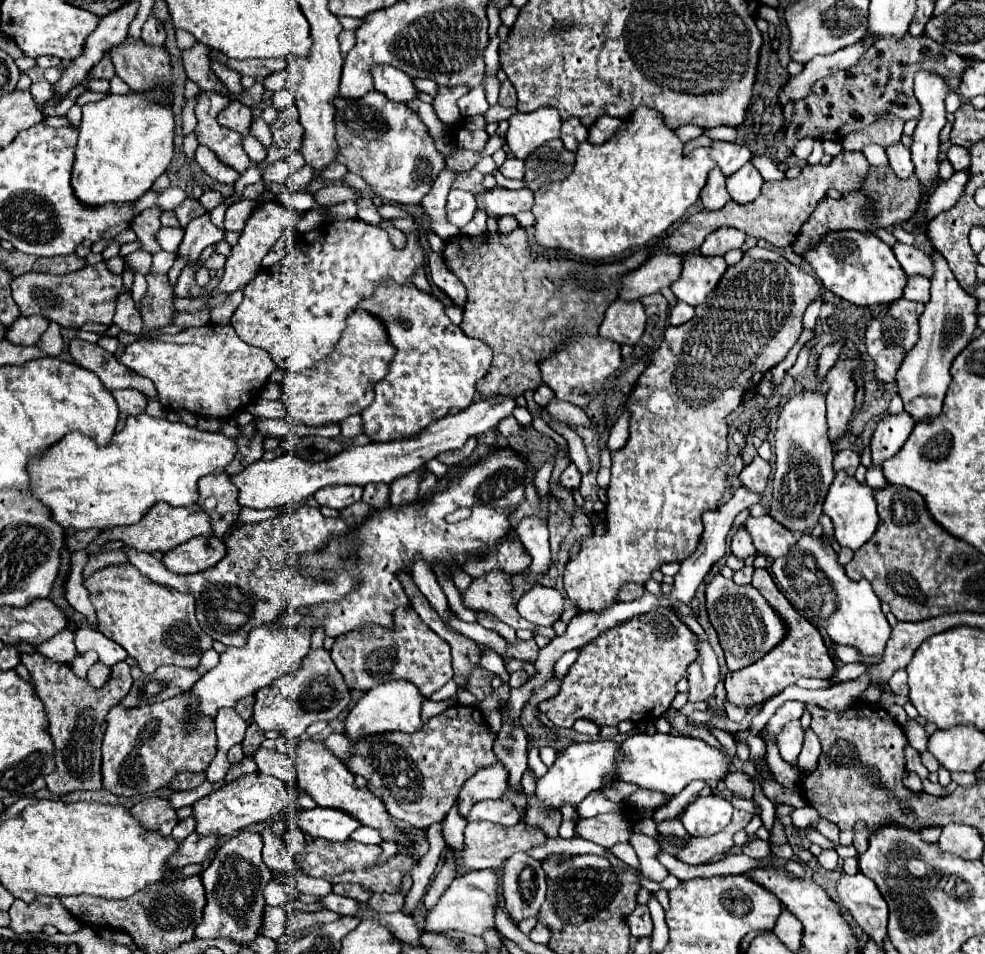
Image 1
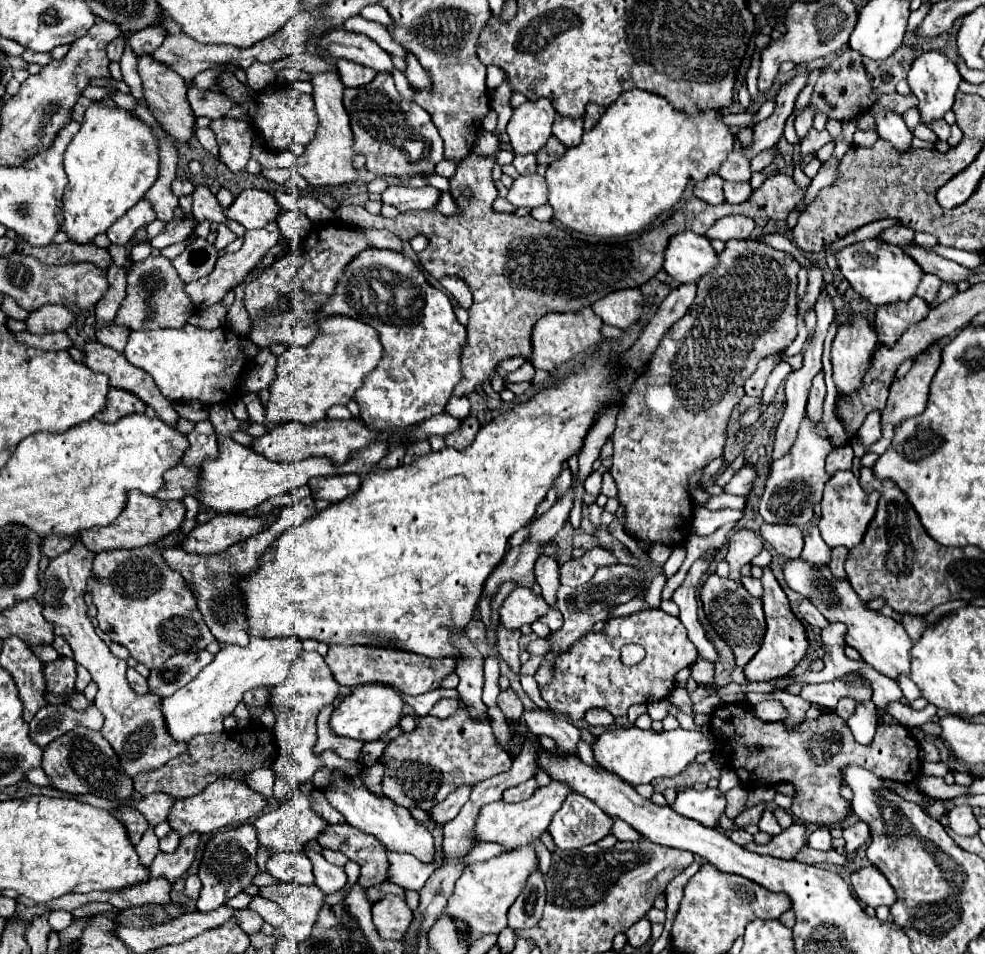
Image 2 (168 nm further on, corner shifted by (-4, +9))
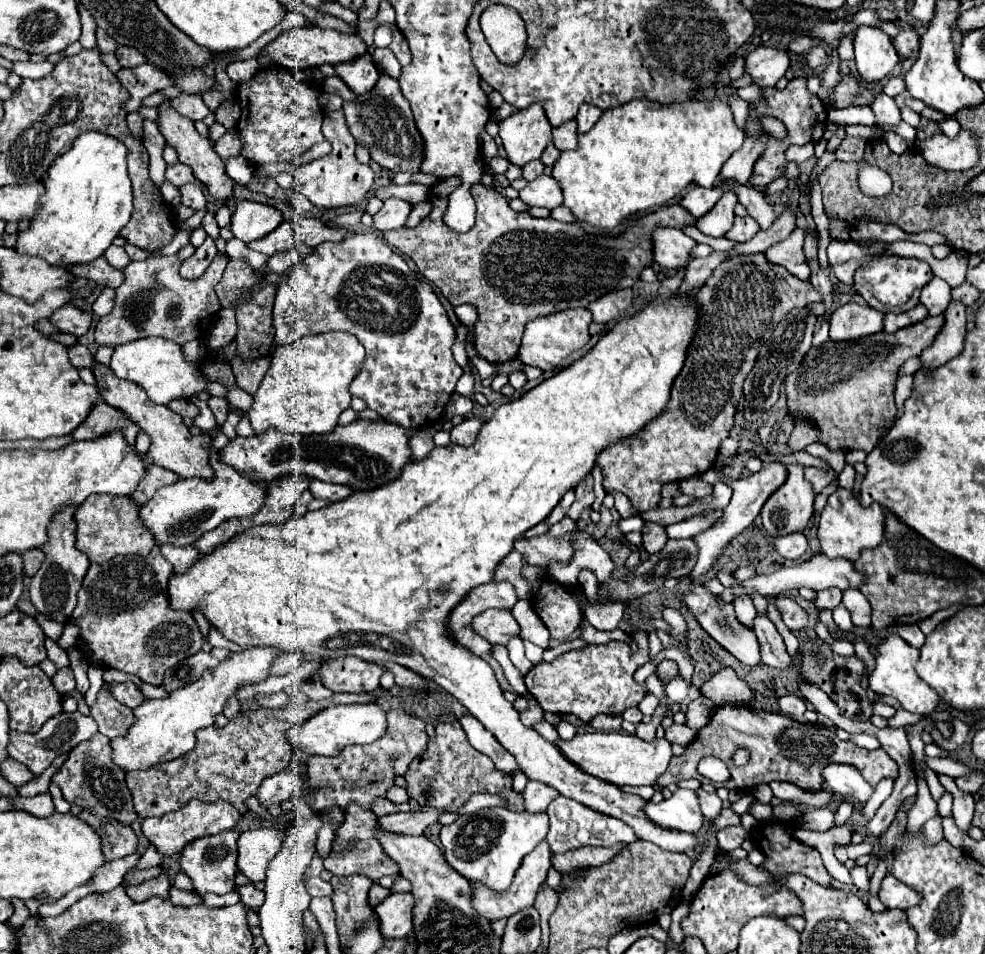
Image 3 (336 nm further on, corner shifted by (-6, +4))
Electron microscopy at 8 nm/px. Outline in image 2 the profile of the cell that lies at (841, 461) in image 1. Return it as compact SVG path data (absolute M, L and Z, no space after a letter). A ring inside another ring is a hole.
M849 445L833 449L825 461L827 475L835 475L841 469L851 469L851 459L853 459L853 449Z

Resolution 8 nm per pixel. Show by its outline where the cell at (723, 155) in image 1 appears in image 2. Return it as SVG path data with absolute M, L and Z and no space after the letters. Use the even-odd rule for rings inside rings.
M735 145L735 149L731 151L731 155L727 157L727 161L721 165L719 175L725 181L733 181L733 183L743 183L751 179L751 169L749 169L749 161L743 159L741 153L741 145Z

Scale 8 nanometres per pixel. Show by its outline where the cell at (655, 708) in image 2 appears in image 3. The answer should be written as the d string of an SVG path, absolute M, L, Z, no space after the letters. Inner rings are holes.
M677 678L677 680L669 682L665 690L667 690L667 712L669 712L671 704L683 702L683 698L687 696L687 684L685 684L683 678Z

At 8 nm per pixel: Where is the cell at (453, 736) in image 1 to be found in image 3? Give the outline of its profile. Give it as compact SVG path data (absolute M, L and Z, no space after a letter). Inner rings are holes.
M459 722L453 724L439 724L435 730L435 738L429 740L427 750L409 764L405 774L407 794L409 798L417 800L421 806L437 806L445 810L457 810L465 804L465 800L475 792L489 792L501 794L509 800L509 810L523 810L521 794L511 790L511 776L505 776L495 764L481 752L477 752Z

